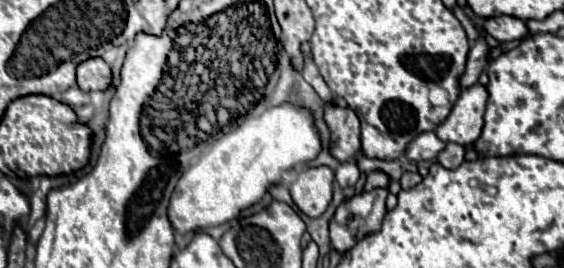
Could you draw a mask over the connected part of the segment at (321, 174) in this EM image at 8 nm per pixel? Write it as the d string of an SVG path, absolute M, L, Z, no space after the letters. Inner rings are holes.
M326 165L308 167L300 171L296 181L290 185L290 195L302 213L308 217L318 217L332 201L332 183L334 169Z

